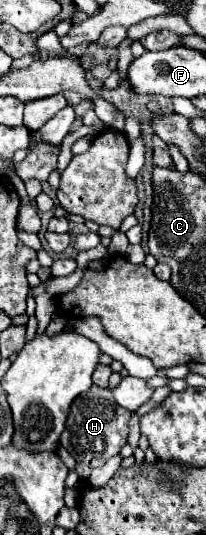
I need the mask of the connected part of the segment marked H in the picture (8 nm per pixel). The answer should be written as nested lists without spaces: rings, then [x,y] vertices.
[[[93,385],[71,403],[65,431],[61,435],[61,445],[69,451],[69,455],[75,461],[83,461],[91,467],[101,467],[107,459],[117,455],[121,447],[127,443],[129,417],[131,413],[119,407],[119,403],[115,403],[115,397],[109,389]]]

